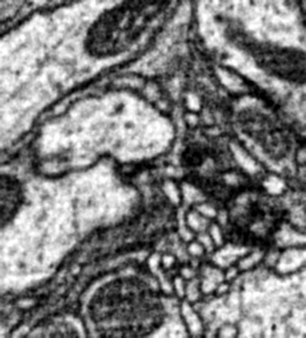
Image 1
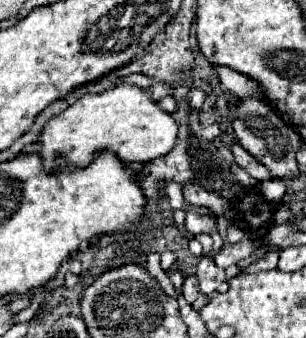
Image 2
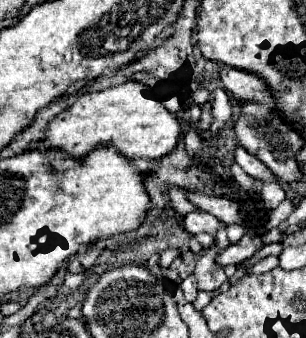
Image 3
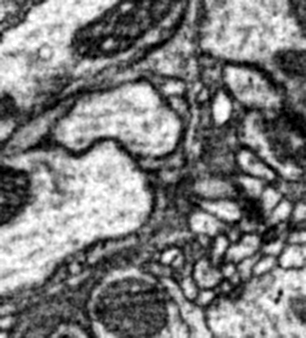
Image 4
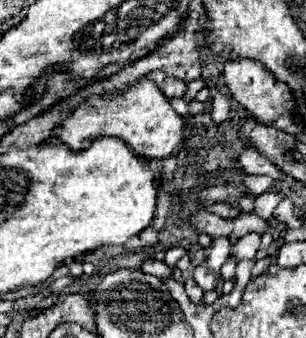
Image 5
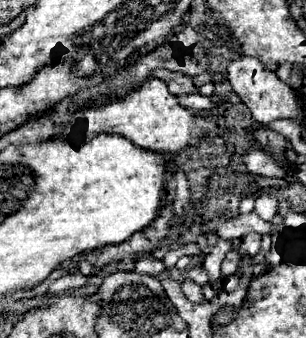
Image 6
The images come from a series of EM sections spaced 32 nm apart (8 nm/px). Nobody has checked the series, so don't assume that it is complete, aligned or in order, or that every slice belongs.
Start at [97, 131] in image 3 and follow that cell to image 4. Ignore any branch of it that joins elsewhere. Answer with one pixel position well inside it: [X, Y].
[135, 114]

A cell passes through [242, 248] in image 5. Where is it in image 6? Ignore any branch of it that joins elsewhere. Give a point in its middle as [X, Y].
[250, 245]

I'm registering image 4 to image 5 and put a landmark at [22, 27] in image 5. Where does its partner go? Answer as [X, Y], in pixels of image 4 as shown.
[21, 28]

